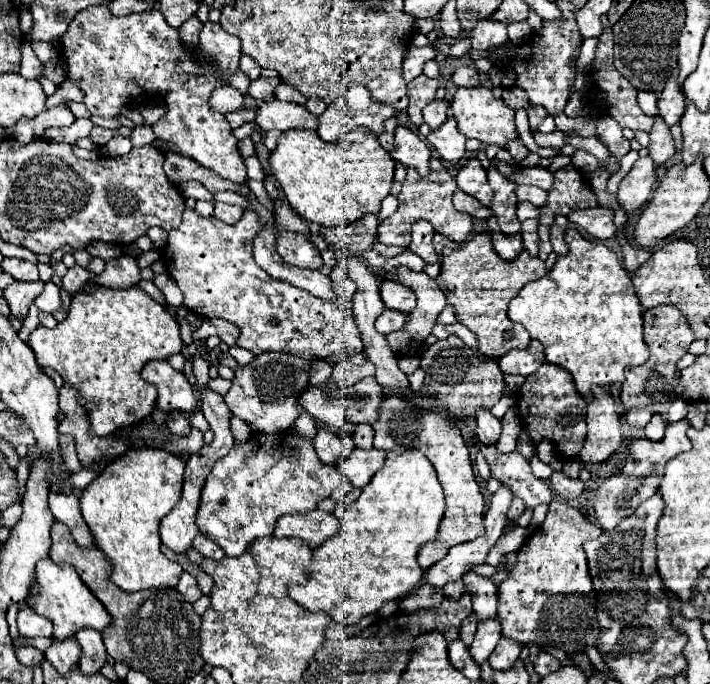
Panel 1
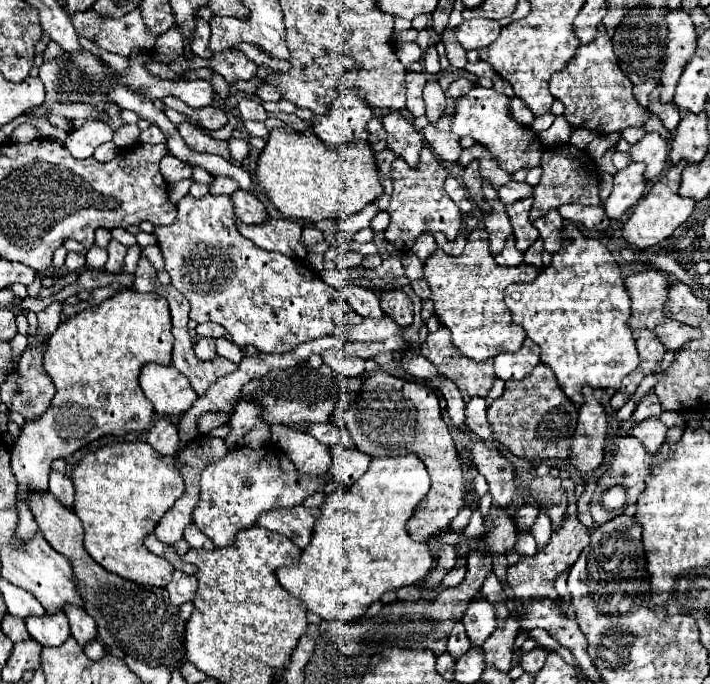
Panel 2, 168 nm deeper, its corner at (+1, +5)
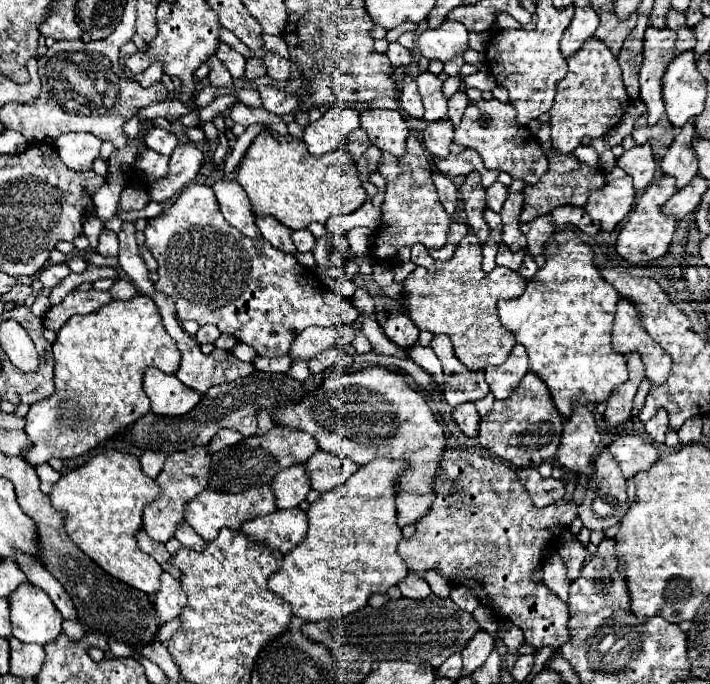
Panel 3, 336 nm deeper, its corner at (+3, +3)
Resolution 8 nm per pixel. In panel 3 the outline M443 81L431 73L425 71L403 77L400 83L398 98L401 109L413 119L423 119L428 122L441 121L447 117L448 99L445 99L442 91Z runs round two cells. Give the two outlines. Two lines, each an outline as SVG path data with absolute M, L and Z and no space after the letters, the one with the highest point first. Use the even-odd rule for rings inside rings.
M431 71L416 74L415 78L424 106L424 120L434 122L445 119L448 99L445 99L442 91L443 81Z
M412 75L403 77L403 82L399 85L401 87L398 102L404 113L413 117L413 119L424 118L424 106L420 96L416 78Z

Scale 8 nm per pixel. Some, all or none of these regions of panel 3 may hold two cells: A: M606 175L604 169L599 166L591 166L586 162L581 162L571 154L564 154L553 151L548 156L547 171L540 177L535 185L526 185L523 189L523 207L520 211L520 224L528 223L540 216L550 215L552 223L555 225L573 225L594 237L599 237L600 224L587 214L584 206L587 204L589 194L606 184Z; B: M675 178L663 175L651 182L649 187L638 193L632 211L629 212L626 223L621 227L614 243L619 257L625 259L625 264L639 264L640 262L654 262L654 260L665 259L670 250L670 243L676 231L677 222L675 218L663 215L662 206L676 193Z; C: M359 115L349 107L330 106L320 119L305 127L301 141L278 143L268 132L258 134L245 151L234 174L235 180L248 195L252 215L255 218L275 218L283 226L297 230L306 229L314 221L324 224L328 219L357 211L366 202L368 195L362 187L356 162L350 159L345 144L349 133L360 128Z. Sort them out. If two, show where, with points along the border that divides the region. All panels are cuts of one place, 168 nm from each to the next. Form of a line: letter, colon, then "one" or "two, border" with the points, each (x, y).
A: two, border (583, 207), (561, 205), (556, 207), (550, 214)
B: one
C: two, border (302, 139), (306, 144), (306, 149), (314, 155), (344, 147)

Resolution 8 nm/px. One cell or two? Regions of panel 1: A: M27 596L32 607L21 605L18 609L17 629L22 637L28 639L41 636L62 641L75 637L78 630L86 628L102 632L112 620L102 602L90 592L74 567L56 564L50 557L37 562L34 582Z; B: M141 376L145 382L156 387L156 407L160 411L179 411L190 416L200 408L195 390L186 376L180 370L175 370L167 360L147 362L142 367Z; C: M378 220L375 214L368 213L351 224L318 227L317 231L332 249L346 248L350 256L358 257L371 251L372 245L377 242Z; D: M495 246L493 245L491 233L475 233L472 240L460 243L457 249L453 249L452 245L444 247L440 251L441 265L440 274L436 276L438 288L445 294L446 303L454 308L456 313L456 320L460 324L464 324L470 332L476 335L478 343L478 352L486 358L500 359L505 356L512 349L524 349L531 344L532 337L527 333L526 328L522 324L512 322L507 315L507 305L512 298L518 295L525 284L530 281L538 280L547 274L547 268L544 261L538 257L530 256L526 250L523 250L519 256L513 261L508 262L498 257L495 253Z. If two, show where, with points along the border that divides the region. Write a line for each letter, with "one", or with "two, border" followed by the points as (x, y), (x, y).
A: two, border (30, 607), (50, 621), (53, 636)
B: one
C: one
D: one

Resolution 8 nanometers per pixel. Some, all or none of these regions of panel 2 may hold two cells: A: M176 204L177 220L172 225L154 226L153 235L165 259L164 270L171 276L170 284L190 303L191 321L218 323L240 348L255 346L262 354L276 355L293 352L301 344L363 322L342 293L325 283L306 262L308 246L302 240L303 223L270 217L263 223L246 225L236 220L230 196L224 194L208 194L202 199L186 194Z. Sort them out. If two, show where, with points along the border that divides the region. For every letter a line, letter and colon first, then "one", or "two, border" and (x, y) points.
A: two, border (237, 220), (236, 227), (238, 230), (266, 251), (280, 252), (297, 260), (305, 260)

